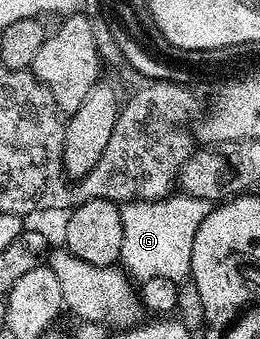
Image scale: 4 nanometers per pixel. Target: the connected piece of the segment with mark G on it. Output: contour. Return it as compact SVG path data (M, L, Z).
M177 193L167 199L157 199L154 203L134 199L131 203L120 204L120 209L123 221L123 245L119 263L129 278L140 281L151 277L167 277L167 281L178 285L184 284L184 279L186 282L190 278L191 245L195 245L195 233L199 233L199 225L203 225L203 219L211 210L210 200Z

